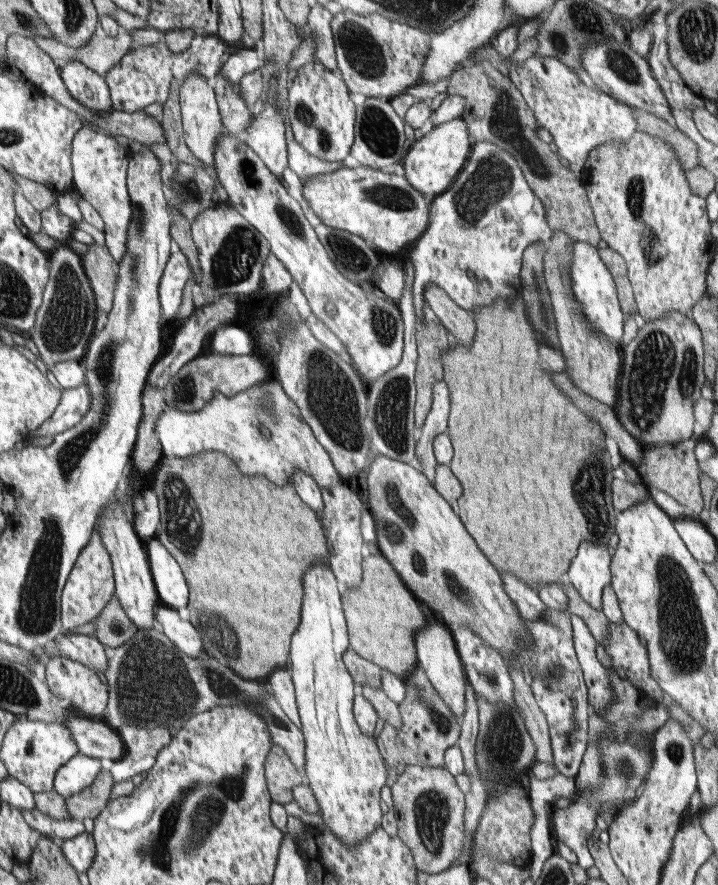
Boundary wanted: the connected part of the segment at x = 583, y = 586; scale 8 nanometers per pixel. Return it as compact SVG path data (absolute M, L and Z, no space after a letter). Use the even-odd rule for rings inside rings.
M584 541L572 558L566 572L565 581L570 582L577 593L593 608L602 609L602 593L606 585L611 584L611 555L612 551L608 545L594 544Z

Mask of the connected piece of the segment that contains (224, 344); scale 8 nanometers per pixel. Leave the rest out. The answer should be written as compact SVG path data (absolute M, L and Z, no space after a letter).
M234 323L226 324L226 326L216 329L214 333L210 342L213 353L244 356L255 352L252 334Z

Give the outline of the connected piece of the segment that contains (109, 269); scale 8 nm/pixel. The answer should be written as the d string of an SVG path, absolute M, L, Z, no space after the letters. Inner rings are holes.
M94 241L87 245L88 252L82 256L83 267L87 270L87 278L92 282L100 312L108 314L116 300L119 264L106 246L100 246Z

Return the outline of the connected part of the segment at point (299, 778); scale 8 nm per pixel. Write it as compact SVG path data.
M272 744L268 758L264 762L264 769L266 769L266 782L271 800L282 805L292 802L292 788L303 784L304 778L281 746Z

